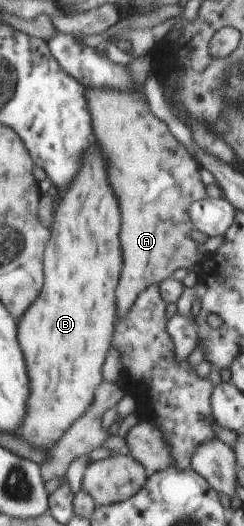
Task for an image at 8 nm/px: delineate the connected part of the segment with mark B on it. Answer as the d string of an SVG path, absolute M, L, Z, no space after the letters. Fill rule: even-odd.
M98 143L85 152L81 167L80 175L74 179L56 211L52 243L48 243L44 259L44 295L40 295L36 307L32 307L32 311L28 311L18 321L19 341L31 373L31 397L25 423L16 435L45 453L50 453L52 447L67 434L68 429L93 405L96 391L103 383L102 367L108 349L114 345L118 323L117 288L124 267L123 245L120 243L120 203L108 181L108 160Z

